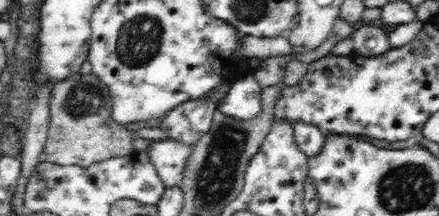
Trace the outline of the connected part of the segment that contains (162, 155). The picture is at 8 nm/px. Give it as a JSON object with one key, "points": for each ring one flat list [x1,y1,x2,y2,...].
{"points":[[149,140,147,157,167,187,181,187,191,147,177,140]]}

